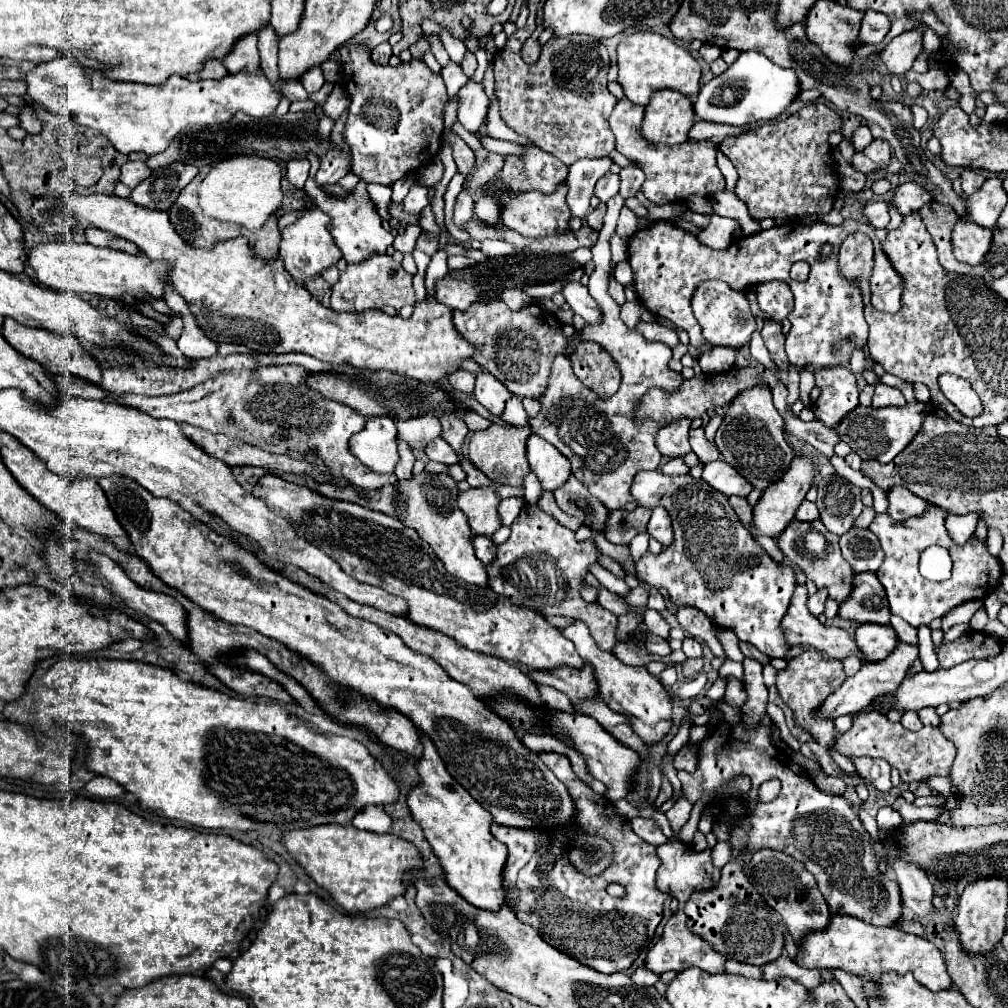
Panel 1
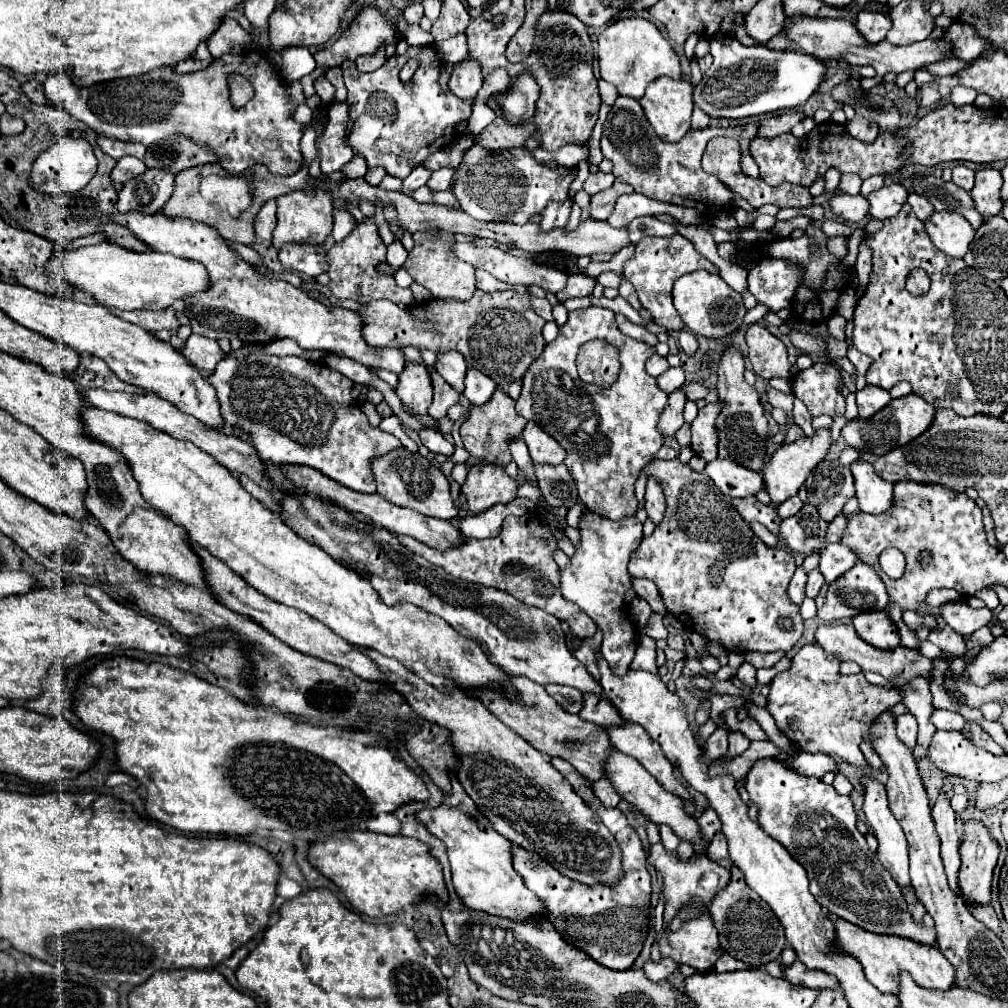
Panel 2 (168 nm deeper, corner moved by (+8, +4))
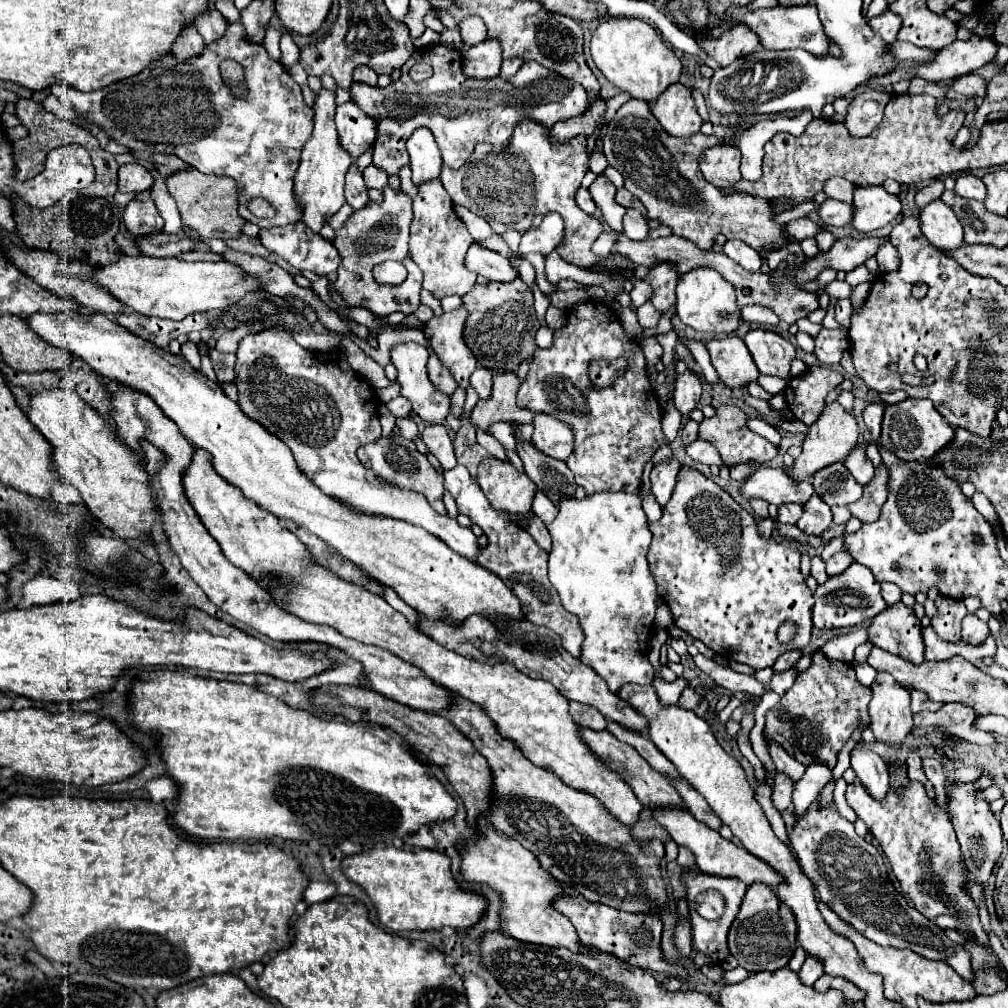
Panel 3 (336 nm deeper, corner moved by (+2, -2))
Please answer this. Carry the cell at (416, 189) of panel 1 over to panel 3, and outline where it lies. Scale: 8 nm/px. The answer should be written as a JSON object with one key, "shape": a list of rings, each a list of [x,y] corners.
{"shape":[[[419,127],[407,139],[407,151],[411,157],[413,183],[419,187],[421,183],[439,177],[441,171],[441,151],[427,127]]]}

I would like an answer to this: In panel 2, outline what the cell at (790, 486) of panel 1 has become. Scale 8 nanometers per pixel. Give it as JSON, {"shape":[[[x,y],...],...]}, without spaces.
{"shape":[[[819,429],[815,431],[815,437],[805,437],[805,439],[797,439],[793,443],[785,443],[781,445],[775,455],[771,457],[771,461],[765,465],[763,469],[763,483],[765,483],[765,491],[771,497],[771,505],[777,507],[781,505],[785,499],[797,495],[799,487],[805,483],[805,479],[809,477],[809,473],[815,469],[815,465],[825,457],[827,449],[831,447],[831,435],[829,429]]]}

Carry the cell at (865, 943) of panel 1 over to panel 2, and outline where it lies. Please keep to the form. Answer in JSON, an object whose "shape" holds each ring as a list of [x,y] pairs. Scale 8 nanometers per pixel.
{"shape":[[[831,915],[835,925],[835,949],[855,957],[865,971],[869,983],[873,983],[883,993],[897,993],[899,985],[899,971],[909,971],[913,981],[925,989],[949,989],[953,987],[953,965],[941,955],[937,947],[931,945],[917,945],[917,941],[907,941],[905,937],[869,933],[841,917]]]}

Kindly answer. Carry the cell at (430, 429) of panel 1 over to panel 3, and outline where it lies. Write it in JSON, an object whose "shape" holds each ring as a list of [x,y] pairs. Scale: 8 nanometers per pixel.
{"shape":[[[397,343],[391,347],[391,363],[397,367],[397,383],[401,385],[401,395],[407,397],[413,403],[413,411],[427,423],[443,423],[451,409],[451,397],[441,395],[439,389],[433,387],[433,383],[427,377],[427,347],[419,343]]]}

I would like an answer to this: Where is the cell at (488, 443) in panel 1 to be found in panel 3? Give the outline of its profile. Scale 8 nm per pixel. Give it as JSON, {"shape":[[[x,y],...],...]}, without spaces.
{"shape":[[[495,373],[493,375],[493,391],[489,399],[479,399],[471,411],[471,423],[477,429],[487,429],[499,421],[515,421],[515,423],[533,423],[533,413],[525,407],[517,407],[517,391],[519,391],[517,373]]]}

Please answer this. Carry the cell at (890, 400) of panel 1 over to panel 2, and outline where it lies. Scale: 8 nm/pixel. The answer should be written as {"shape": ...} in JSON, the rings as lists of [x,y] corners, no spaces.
{"shape":[[[867,385],[865,389],[857,391],[857,409],[861,417],[871,417],[879,409],[891,403],[891,395],[885,389],[877,389],[875,385]]]}

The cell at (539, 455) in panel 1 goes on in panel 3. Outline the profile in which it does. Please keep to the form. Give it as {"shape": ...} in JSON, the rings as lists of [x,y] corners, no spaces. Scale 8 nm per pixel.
{"shape":[[[537,413],[533,419],[533,425],[535,425],[535,433],[531,437],[533,445],[539,447],[539,451],[543,451],[545,455],[567,461],[575,445],[571,427],[567,427],[567,423],[547,413]]]}

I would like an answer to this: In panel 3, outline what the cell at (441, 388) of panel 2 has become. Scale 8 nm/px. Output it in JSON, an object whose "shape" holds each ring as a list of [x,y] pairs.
{"shape":[[[435,353],[429,355],[429,363],[427,363],[427,369],[429,369],[429,379],[431,383],[443,391],[445,395],[453,395],[453,391],[457,389],[457,383],[455,379],[451,379],[451,373],[447,371],[447,367],[443,367],[443,363],[439,363],[439,357]]]}

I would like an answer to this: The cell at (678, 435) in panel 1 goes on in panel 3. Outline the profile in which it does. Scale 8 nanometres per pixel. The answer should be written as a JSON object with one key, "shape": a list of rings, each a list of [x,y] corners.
{"shape":[[[687,369],[683,375],[677,377],[677,383],[675,383],[675,395],[673,395],[673,401],[675,401],[675,407],[685,415],[689,411],[693,411],[701,399],[701,379],[695,371]]]}

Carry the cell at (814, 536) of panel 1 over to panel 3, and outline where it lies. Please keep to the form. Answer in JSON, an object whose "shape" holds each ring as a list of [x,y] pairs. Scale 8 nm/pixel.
{"shape":[[[811,495],[807,503],[803,503],[803,515],[797,521],[797,527],[805,533],[823,533],[831,525],[831,509],[819,495]]]}

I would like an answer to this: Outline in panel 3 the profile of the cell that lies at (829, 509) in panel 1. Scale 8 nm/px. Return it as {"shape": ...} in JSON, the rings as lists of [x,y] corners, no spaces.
{"shape":[[[833,463],[817,471],[813,475],[813,487],[827,505],[849,505],[863,493],[863,487],[855,483],[843,463]]]}

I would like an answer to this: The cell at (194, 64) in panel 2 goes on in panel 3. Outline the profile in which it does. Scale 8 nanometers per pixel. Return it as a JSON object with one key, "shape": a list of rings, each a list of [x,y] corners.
{"shape":[[[183,27],[183,33],[179,33],[179,39],[175,39],[175,47],[171,47],[171,51],[177,59],[185,61],[193,55],[199,55],[203,45],[203,37],[197,33],[195,27]]]}

